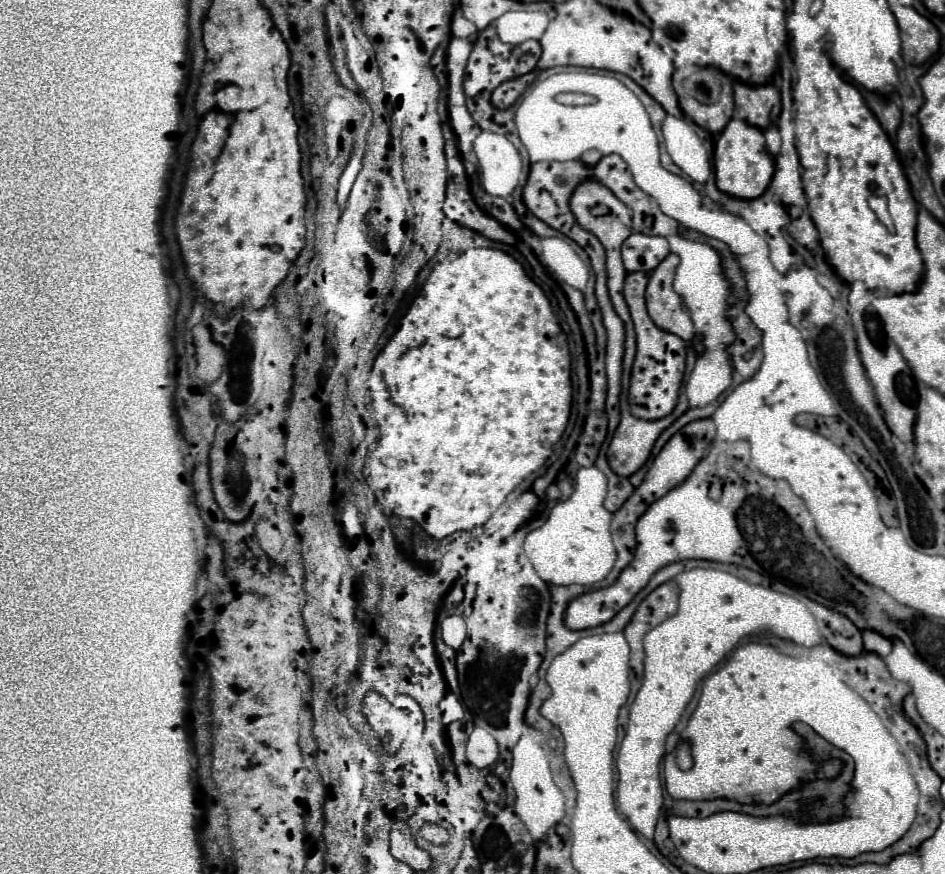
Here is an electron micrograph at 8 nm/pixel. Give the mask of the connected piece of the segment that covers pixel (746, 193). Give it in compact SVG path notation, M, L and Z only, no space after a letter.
M731 118L727 126L719 132L715 140L715 182L717 188L739 198L755 198L771 182L771 172L775 172L775 158L765 148L765 136L759 128Z

